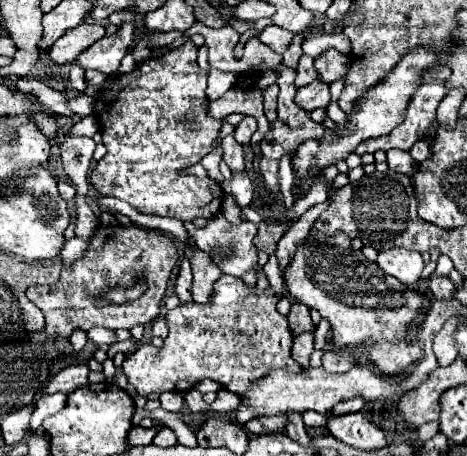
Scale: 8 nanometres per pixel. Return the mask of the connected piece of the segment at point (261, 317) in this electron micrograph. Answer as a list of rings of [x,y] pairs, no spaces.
[[[223,274],[207,304],[181,304],[165,314],[169,336],[163,348],[141,344],[125,358],[127,380],[141,396],[171,390],[187,392],[201,378],[211,378],[233,394],[245,394],[249,384],[265,370],[287,368],[293,372],[295,368],[295,372],[301,372],[303,368],[291,358],[293,336],[287,318],[277,312],[275,304],[277,296],[271,288],[251,290],[241,278]]]

